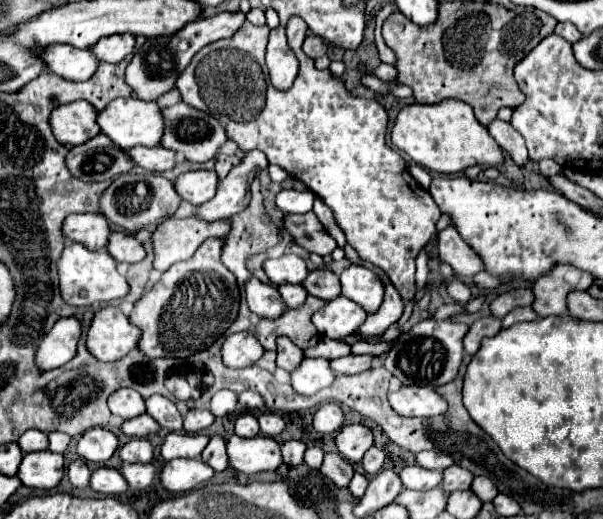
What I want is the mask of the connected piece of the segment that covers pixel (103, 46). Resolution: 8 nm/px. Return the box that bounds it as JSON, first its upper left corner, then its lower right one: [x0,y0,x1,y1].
[89,34,135,64]

